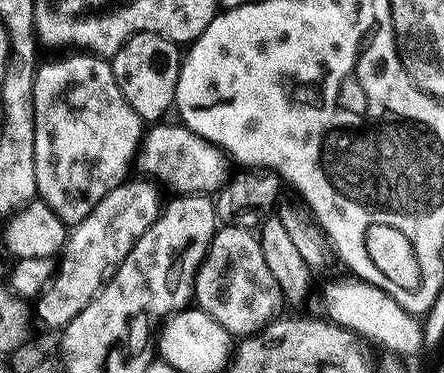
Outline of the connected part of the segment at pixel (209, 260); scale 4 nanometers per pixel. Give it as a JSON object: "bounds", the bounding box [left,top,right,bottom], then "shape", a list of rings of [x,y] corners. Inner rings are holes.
{"bounds":[194,226,285,338],"shape":[[[223,226],[216,231],[207,256],[195,275],[194,288],[194,303],[235,338],[262,332],[276,319],[275,311],[285,304],[283,291],[277,286],[277,278],[273,278],[269,266],[265,266],[265,254],[261,254],[258,235],[234,226]]]}

